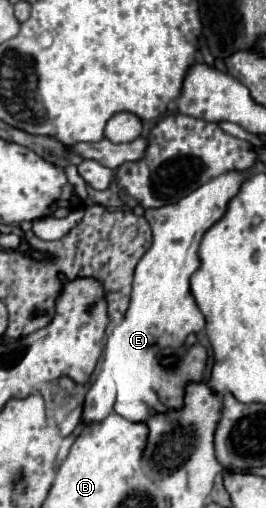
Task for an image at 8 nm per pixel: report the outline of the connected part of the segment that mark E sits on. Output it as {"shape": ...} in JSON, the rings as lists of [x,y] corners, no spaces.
{"shape":[[[226,172],[226,176],[216,176],[176,204],[146,210],[144,216],[152,226],[154,242],[136,266],[126,318],[108,336],[105,353],[92,375],[104,374],[106,380],[118,383],[115,404],[122,402],[128,406],[141,401],[149,406],[149,410],[153,409],[153,399],[160,399],[154,390],[156,354],[164,348],[180,348],[188,334],[204,330],[204,314],[190,292],[190,276],[198,270],[198,244],[206,228],[222,218],[222,212],[226,212],[226,200],[238,192],[242,180],[244,176],[240,172]]]}

